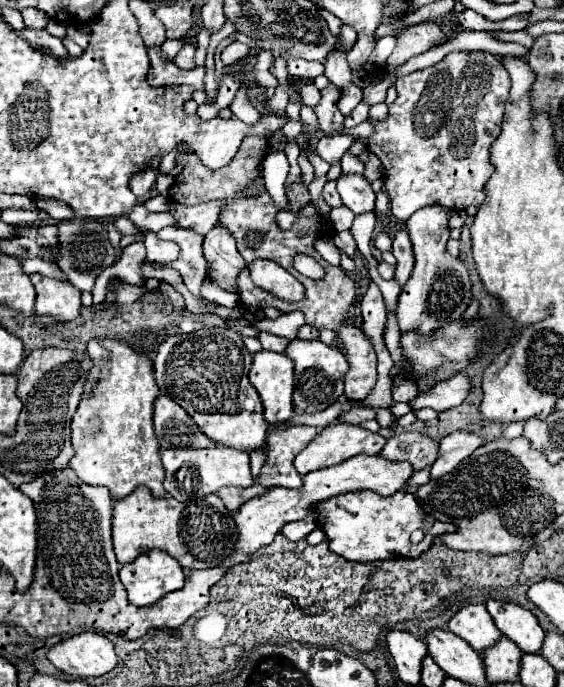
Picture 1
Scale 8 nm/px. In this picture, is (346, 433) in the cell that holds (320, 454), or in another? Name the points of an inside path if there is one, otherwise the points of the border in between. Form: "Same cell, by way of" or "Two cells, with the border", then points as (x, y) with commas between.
Same cell, by way of (335, 442)

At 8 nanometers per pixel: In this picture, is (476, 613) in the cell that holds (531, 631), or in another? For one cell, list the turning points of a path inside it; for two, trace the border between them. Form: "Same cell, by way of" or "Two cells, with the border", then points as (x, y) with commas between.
Two cells, with the border (485, 605), (487, 607), (487, 610), (489, 611), (489, 614), (493, 617), (493, 622), (495, 623), (495, 626), (499, 628), (502, 635)

